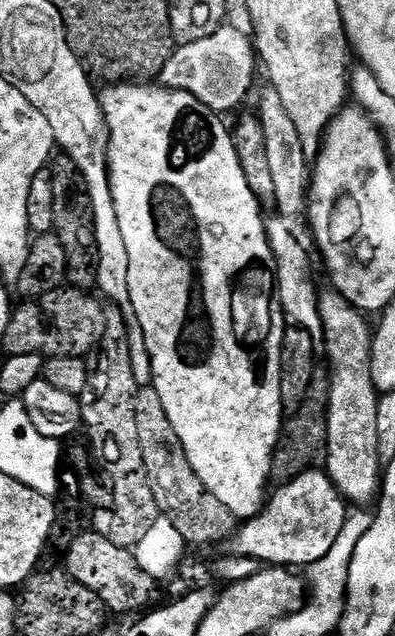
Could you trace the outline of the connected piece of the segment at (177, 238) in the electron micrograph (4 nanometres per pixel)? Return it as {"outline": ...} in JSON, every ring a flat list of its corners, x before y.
{"outline":[[111,84,111,85,108,85,108,86,107,86,107,87,106,87,106,89,104,89,104,90,107,90,107,91,105,91,105,92,104,92,104,91,102,91,102,93,100,93,100,94,99,94,99,107,101,107,101,108,102,108,102,109,103,109,103,119,105,119,105,120,106,120,106,122,107,122,107,129,108,129,108,132,107,132,107,175,109,175,109,176,110,176,110,178,111,178,111,195,112,195,112,196,113,196,113,204,114,204,114,205,115,205,115,211,116,211,116,212,117,212,117,224,121,224,121,236,122,236,122,237,123,237,123,239,125,239,125,252,129,252,129,296,130,296,130,297,131,297,131,306,132,306,132,308,134,308,134,309,135,309,135,318,136,318,136,319,137,319,137,324,138,324,138,325,139,325,139,327,140,327,140,328,141,328,141,332,142,332,142,333,143,333,143,335,144,335,144,336,145,336,145,344,146,344,146,345,147,345,147,351,148,351,148,352,149,352,149,356,150,356,150,357,151,357,151,375,152,375,152,377,153,377,153,385,154,385,154,388,155,388,155,391,156,391,156,392,157,392,157,396,161,396,161,404,165,404,165,416,169,416,169,424,173,424,173,432,177,432,177,440,181,440,181,444,182,444,182,445,183,445,183,447,184,447,184,448,185,448,185,456,186,456,186,457,187,457,187,459,188,459,188,460,189,460,189,464,190,464,190,465,191,465,191,467,192,467,192,468,193,468,193,472,197,472,197,476,198,476,198,477,199,477,199,479,200,479,200,480,201,480,201,484,205,484,205,488,209,488,209,492,213,492,213,496,217,496,217,500,221,500,221,504,222,504,222,505,223,505,223,507,225,507,225,509,227,509,227,511,229,511,229,513,230,513,230,514,231,514,231,517,232,517,232,519,235,519,235,520,246,520,246,519,249,519,249,518,254,518,254,517,255,517,255,515,256,515,256,514,258,514,258,513,259,513,259,511,260,511,260,510,262,510,262,509,263,509,263,507,264,507,264,505,265,505,265,499,266,499,266,498,267,498,267,497,268,497,268,494,269,494,269,489,268,489,268,490,267,490,267,482,268,482,268,483,269,483,269,479,270,479,270,478,271,478,271,459,272,459,272,458,274,458,274,457,275,457,275,447,276,447,276,446,278,446,278,445,279,445,279,436,280,436,280,434,282,434,282,433,283,433,283,424,284,424,284,421,285,421,285,411,284,411,284,409,283,409,283,397,282,397,282,396,281,396,281,380,282,380,282,379,283,379,283,376,282,376,282,373,281,373,281,362,280,362,280,359,279,359,279,358,278,358,278,357,275,357,275,358,267,358,267,337,269,337,269,336,270,336,270,334,271,334,271,302,272,302,272,306,273,306,273,299,274,299,274,298,275,298,275,297,276,297,276,294,277,294,277,283,276,283,276,281,275,281,275,272,274,272,274,269,273,269,273,263,274,263,274,261,275,261,275,257,274,257,274,256,273,256,273,252,272,252,272,251,271,251,271,245,270,245,270,244,269,244,269,240,268,240,268,239,267,239,267,223,266,223,266,221,265,221,265,216,264,216,264,214,263,214,263,215,262,215,262,214,261,214,261,213,260,213,260,212,259,212,259,206,261,206,261,204,260,204,260,201,259,201,259,200,258,200,258,199,257,199,257,198,256,198,256,196,255,196,255,194,254,194,254,193,252,193,252,191,251,191,251,189,250,189,250,188,249,188,249,180,245,180,245,172,244,172,244,171,243,171,243,169,242,169,242,168,241,168,241,160,240,160,240,159,239,159,239,153,238,153,238,152,237,152,237,148,236,148,236,147,235,147,235,140,234,140,234,137,233,137,233,134,232,134,232,131,231,131,231,130,230,130,230,129,229,129,229,126,226,126,226,124,225,124,225,123,223,123,223,122,226,122,226,121,224,121,224,119,223,119,223,118,222,118,222,117,220,117,220,115,218,115,218,114,216,114,216,113,215,113,215,111,214,111,214,110,210,110,210,108,208,108,208,106,206,106,206,105,205,105,205,104,201,104,201,100,197,100,197,99,196,99,196,98,194,98,194,97,193,97,193,95,191,95,191,94,190,94,190,93,189,93,189,92,185,92,185,91,184,91,184,90,168,90,168,89,166,89,166,88,164,88,164,87,163,87,163,86,162,86,162,85,159,85,159,84]]}

